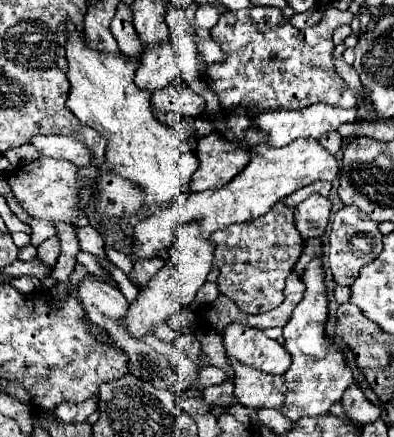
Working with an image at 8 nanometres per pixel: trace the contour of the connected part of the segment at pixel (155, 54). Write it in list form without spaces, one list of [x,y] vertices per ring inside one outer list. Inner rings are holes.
[[[162,42],[148,48],[142,54],[142,66],[136,70],[136,86],[144,90],[160,90],[166,88],[178,74],[178,60],[172,42]]]

